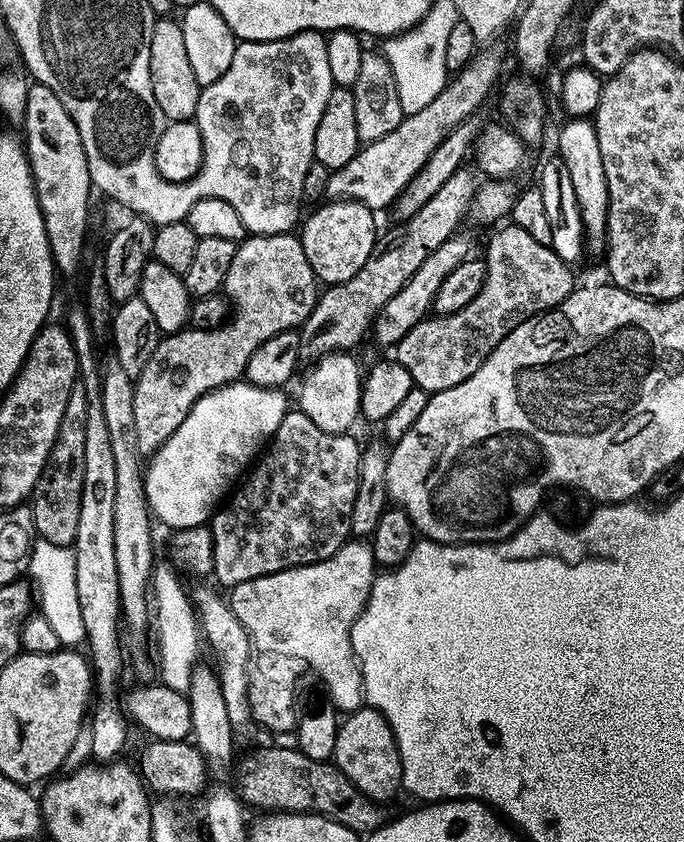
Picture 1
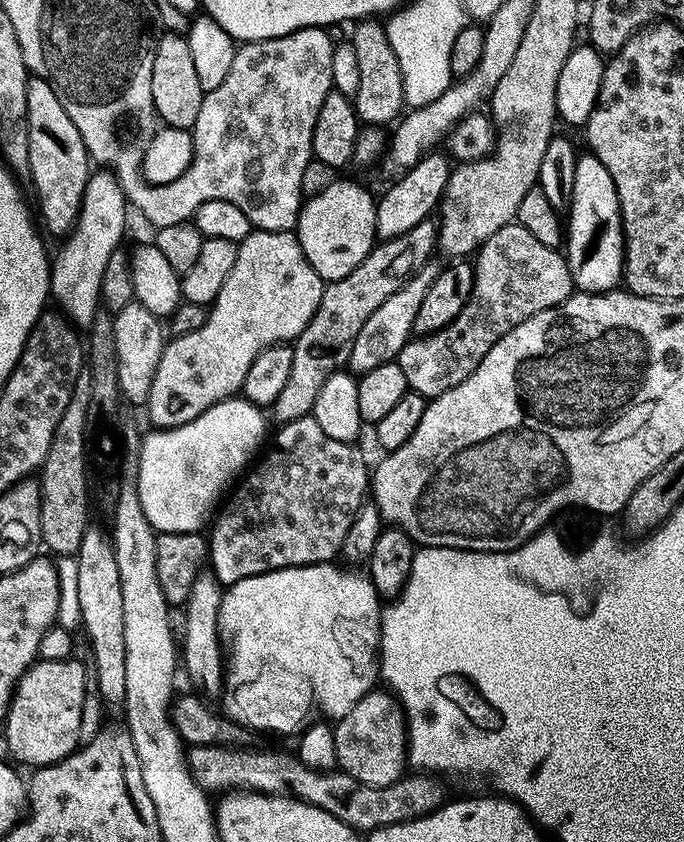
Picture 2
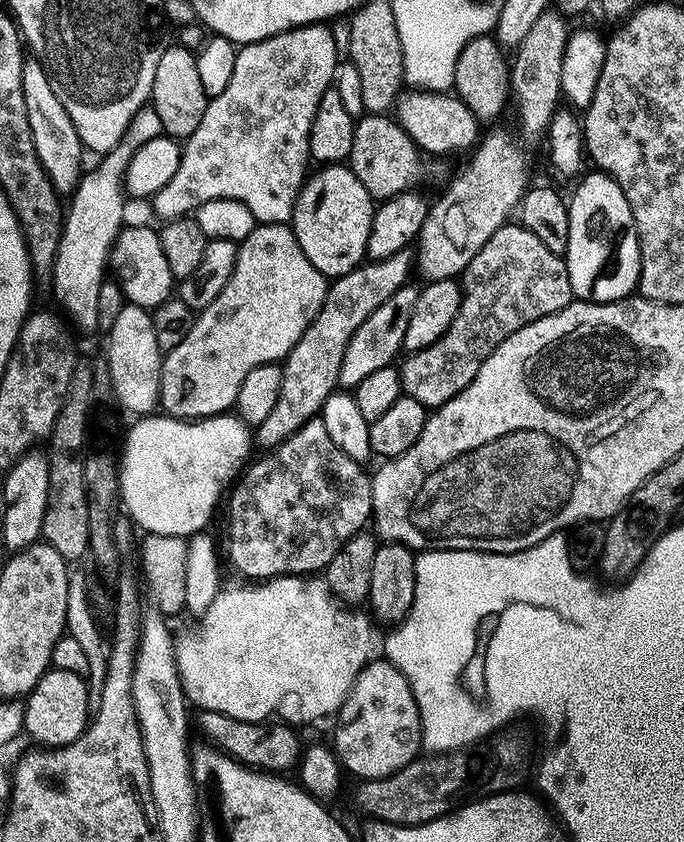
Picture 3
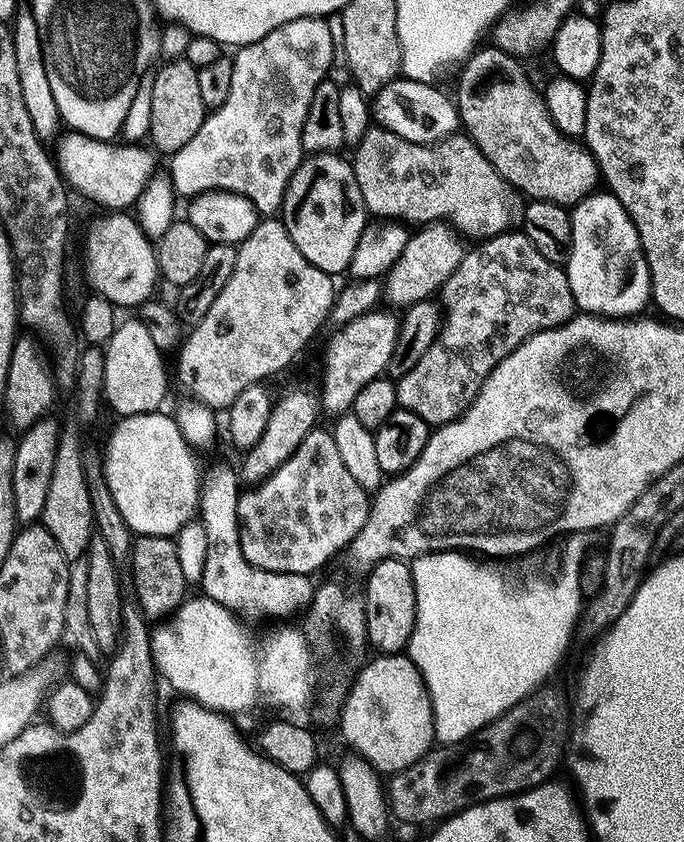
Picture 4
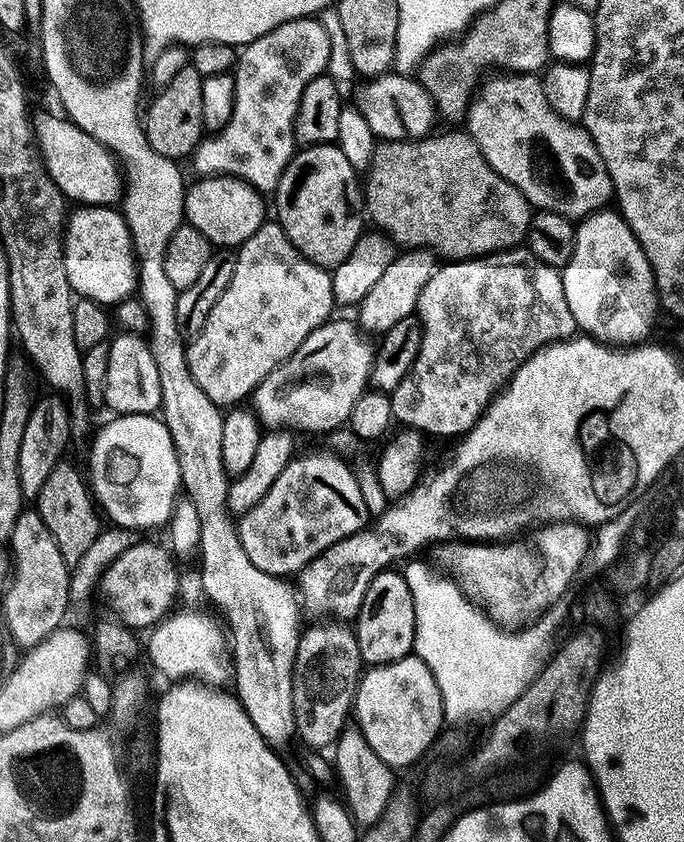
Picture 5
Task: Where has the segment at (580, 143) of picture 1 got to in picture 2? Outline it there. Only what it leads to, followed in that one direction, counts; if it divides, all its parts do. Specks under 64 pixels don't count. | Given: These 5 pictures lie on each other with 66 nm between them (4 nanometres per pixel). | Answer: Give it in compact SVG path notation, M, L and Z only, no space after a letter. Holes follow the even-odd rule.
M580 154L576 158L572 203L566 213L566 259L572 283L582 292L611 292L621 283L624 274L624 223L620 217L620 199L610 178L610 170L594 155Z

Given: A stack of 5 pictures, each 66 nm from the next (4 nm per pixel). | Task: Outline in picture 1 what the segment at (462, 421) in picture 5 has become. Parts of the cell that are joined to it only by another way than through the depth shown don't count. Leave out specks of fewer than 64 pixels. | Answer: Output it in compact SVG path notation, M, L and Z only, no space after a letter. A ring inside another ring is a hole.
M514 223L500 227L488 240L488 273L478 298L449 316L425 318L396 343L394 358L406 366L415 387L431 394L466 382L510 330L534 315L557 308L571 294L573 269L552 247L530 238Z

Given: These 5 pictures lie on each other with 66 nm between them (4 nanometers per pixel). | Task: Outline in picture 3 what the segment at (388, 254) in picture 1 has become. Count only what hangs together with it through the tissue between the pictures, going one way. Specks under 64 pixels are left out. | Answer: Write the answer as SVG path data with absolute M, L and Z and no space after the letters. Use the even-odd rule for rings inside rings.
M407 248L390 258L367 261L346 275L337 277L329 285L322 309L283 361L283 380L278 399L270 413L266 414L266 420L254 432L254 440L259 447L261 444L268 448L264 450L275 449L306 421L321 413L325 400L337 389L340 368L342 366L343 369L356 329L409 281L408 276L412 274L413 268L414 254Z

